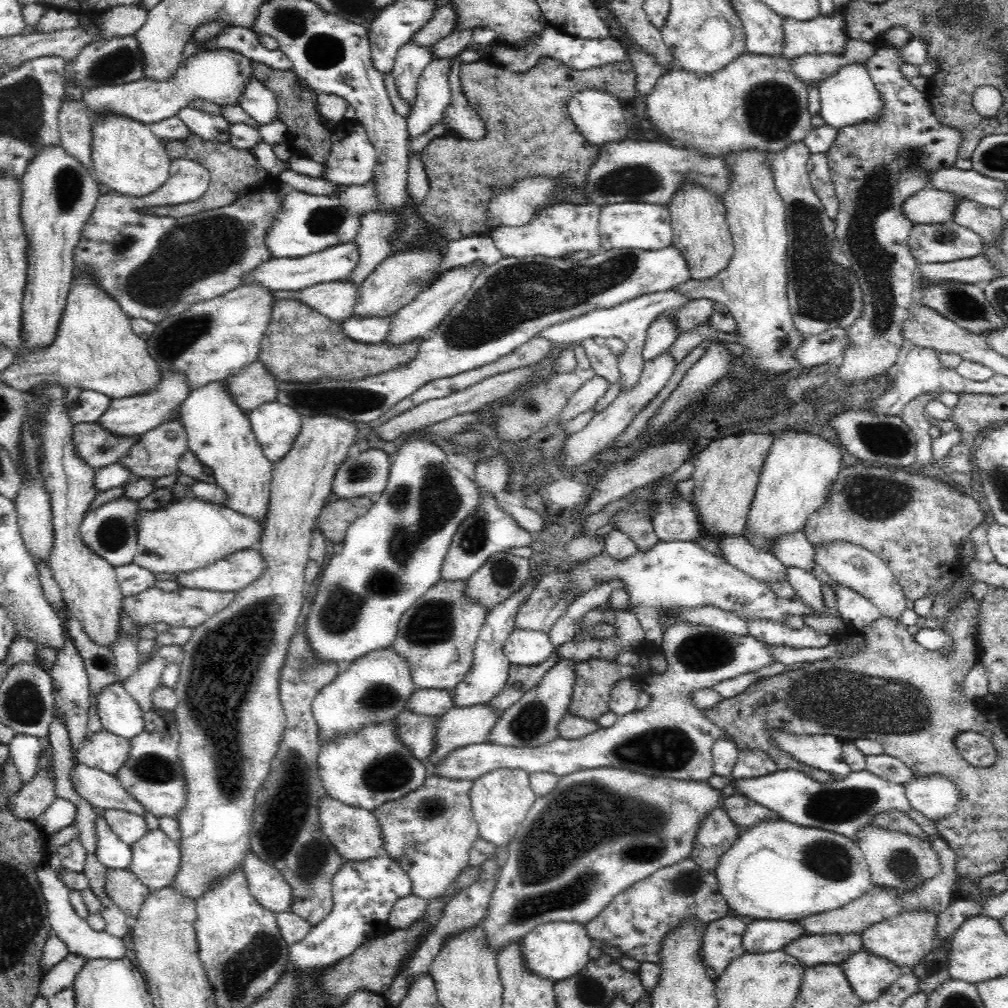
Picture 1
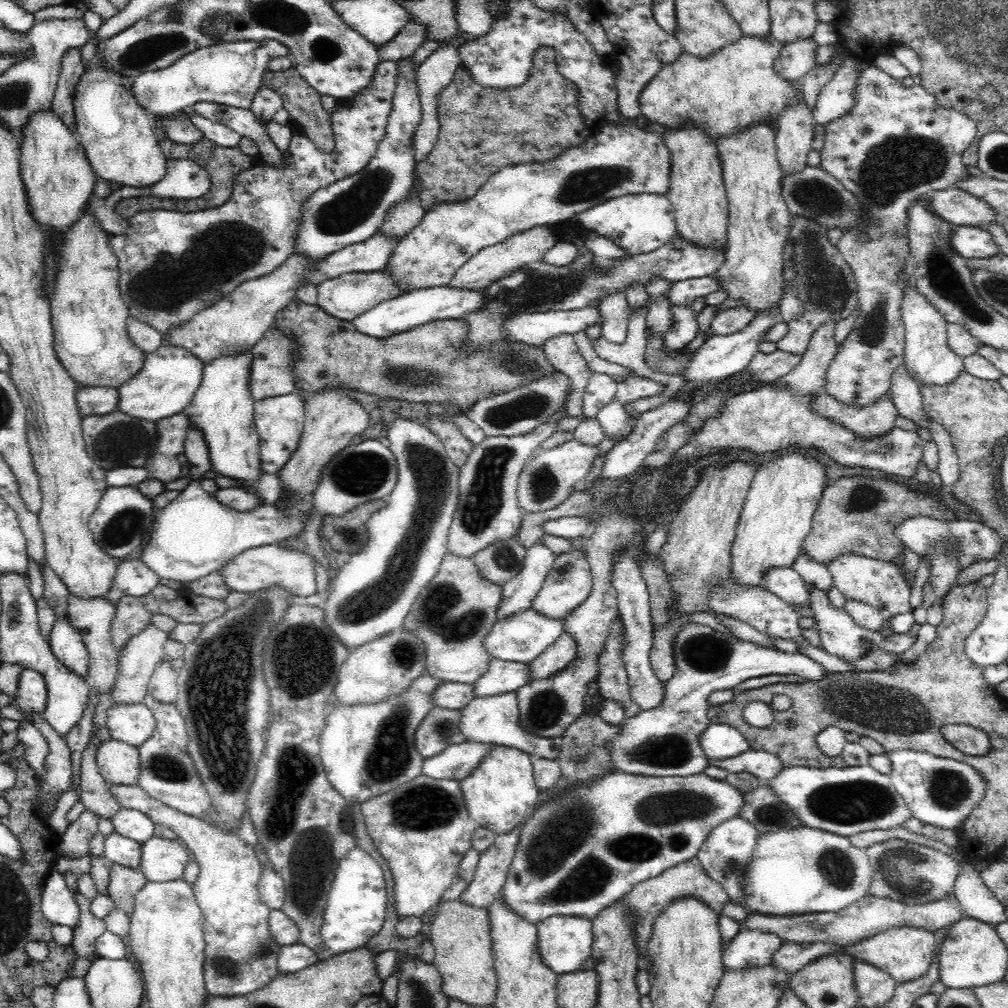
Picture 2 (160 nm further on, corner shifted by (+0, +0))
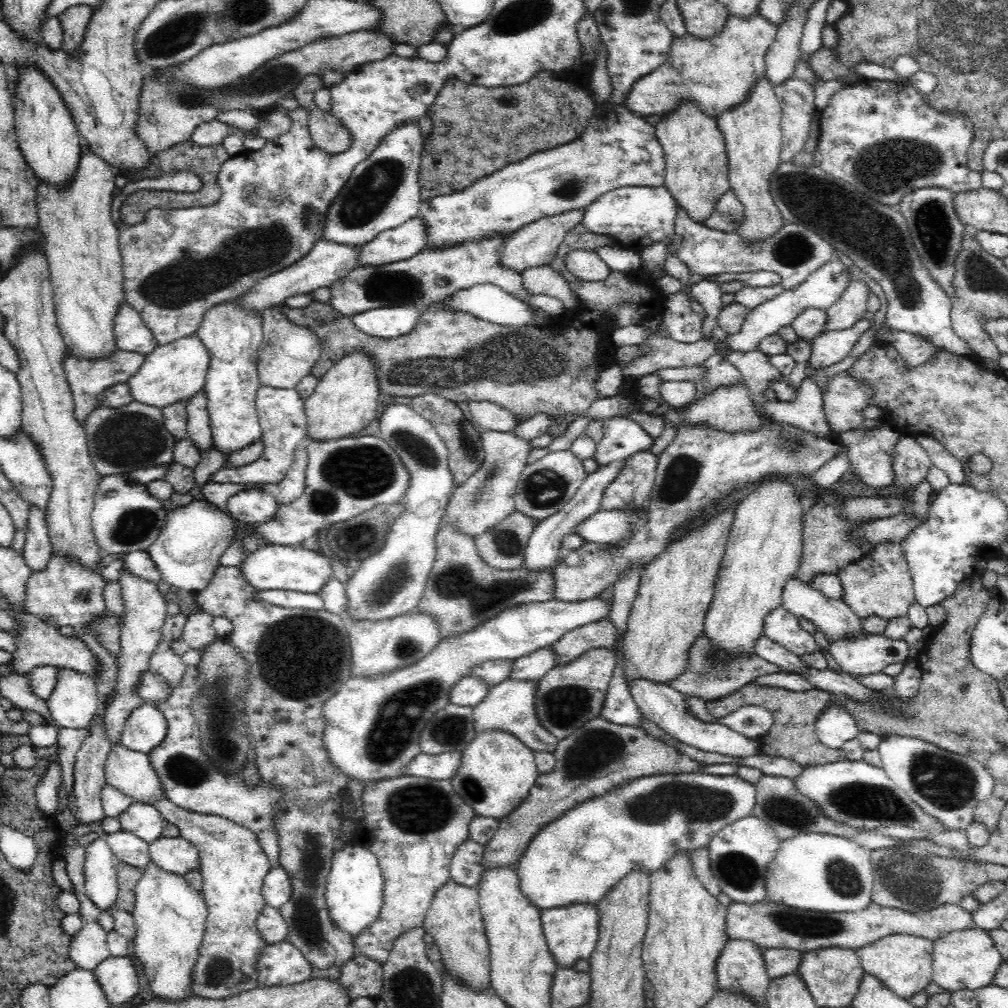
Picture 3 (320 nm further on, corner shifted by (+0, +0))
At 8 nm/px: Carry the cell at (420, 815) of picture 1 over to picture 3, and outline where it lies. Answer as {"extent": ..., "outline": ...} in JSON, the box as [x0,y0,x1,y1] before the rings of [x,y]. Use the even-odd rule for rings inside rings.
{"extent":[352,776,475,966],"outline":[[[398,776],[364,785],[362,795],[364,817],[352,836],[352,844],[360,845],[376,856],[382,871],[384,890],[377,920],[368,928],[364,928],[354,941],[360,955],[382,966],[388,960],[394,941],[401,934],[423,926],[434,893],[450,878],[450,862],[456,846],[469,837],[469,824],[474,818],[475,811],[452,790],[448,779],[432,781],[428,778]]]}

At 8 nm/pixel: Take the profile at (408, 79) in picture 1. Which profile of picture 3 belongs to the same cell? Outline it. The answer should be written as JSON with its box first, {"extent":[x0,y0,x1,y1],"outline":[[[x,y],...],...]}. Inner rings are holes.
{"extent":[324,122,423,246],"outline":[[[413,122],[401,124],[387,134],[372,155],[354,168],[344,190],[332,202],[325,217],[324,239],[350,246],[365,245],[382,232],[416,218],[423,204],[419,186],[422,142],[421,130]]]}

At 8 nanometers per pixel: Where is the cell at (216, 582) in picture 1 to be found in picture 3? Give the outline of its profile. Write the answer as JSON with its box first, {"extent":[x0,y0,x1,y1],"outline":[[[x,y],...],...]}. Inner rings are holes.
{"extent":[239,545,334,594],"outline":[[[266,545],[249,554],[239,569],[254,588],[262,591],[294,590],[306,594],[319,594],[328,580],[334,577],[328,558],[300,546]]]}

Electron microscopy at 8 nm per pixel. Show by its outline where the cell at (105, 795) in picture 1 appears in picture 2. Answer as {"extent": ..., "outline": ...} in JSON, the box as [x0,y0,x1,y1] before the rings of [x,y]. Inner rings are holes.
{"extent":[111,786,281,997],"outline":[[[112,786],[111,793],[123,808],[132,808],[147,814],[156,825],[166,825],[177,834],[199,866],[197,881],[192,884],[197,903],[204,913],[204,938],[206,941],[203,962],[204,988],[214,997],[235,997],[258,990],[279,975],[276,960],[281,946],[272,942],[268,932],[268,916],[271,910],[262,902],[259,880],[264,867],[255,853],[255,847],[238,837],[236,831],[222,830],[205,819],[174,810],[171,806],[152,798],[139,786]]]}

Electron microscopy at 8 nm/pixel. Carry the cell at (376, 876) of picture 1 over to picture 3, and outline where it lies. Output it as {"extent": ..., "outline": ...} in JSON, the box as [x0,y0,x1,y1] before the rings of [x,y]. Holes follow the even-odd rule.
{"extent":[325,844,384,937],"outline":[[[348,844],[336,849],[326,878],[325,903],[330,919],[351,937],[358,936],[377,920],[382,906],[384,881],[376,856],[360,845]]]}

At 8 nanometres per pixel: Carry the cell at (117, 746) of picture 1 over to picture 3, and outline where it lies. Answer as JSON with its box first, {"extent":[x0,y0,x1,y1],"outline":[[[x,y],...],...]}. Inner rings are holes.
{"extent":[105,745,165,804],"outline":[[[116,745],[111,747],[105,766],[106,781],[133,801],[151,804],[165,798],[164,785],[152,768],[149,756]]]}

